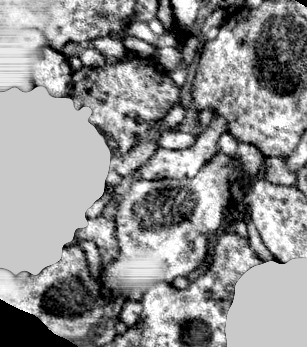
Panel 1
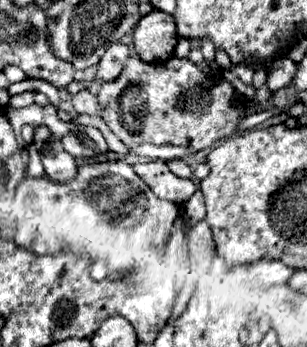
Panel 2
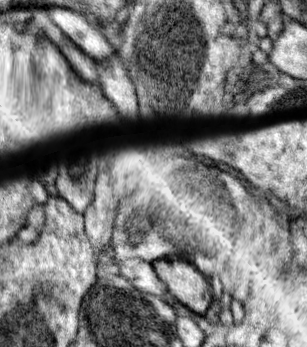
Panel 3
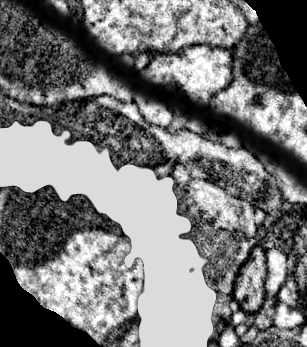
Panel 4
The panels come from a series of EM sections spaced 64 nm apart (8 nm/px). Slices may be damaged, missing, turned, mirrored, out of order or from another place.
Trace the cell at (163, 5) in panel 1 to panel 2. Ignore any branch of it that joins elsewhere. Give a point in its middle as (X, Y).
(278, 74)

